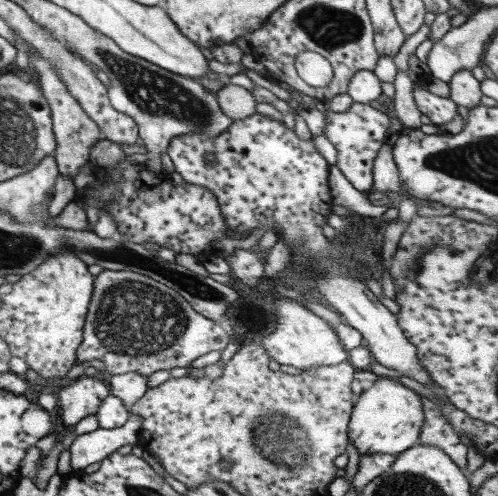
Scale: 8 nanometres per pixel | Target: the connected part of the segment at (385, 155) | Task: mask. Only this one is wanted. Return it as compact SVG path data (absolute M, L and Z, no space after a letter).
M387 142L378 151L374 166L373 188L380 192L399 192L406 195L407 190L403 189L401 180L396 174L396 164L393 155L393 146Z

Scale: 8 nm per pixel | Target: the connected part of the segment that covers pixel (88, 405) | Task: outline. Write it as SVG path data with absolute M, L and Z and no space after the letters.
M98 375L79 377L62 386L56 402L62 409L63 422L76 425L88 414L96 414L100 403L110 394L111 388Z

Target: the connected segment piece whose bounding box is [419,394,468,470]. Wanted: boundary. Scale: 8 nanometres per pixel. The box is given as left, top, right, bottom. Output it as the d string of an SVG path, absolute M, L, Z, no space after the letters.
M419 395L423 400L425 418L419 438L421 444L437 446L444 454L448 454L460 469L466 470L468 446L460 441L460 437L441 413L439 406L427 397Z

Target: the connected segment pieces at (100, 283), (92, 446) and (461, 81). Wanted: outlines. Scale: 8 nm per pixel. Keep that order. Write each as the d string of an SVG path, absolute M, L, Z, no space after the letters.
M105 269L95 277L89 311L85 318L85 325L83 326L83 339L77 350L77 359L80 363L88 360L101 360L106 366L105 374L117 375L133 372L142 373L148 377L153 372L158 372L158 370L170 370L172 368L178 368L178 366L184 368L191 367L192 361L196 360L198 356L208 354L208 352L214 352L214 350L222 351L229 342L231 342L230 333L219 322L206 318L203 314L196 312L191 307L191 304L179 292L176 292L176 290L172 290L172 288L166 286L164 283L158 282L144 274L128 270Z
M129 415L125 425L118 428L98 428L76 436L70 447L70 466L79 472L94 463L100 463L121 446L134 446L140 440L141 418Z
M460 69L449 80L450 98L456 105L472 110L481 105L481 82L473 75L471 69Z

